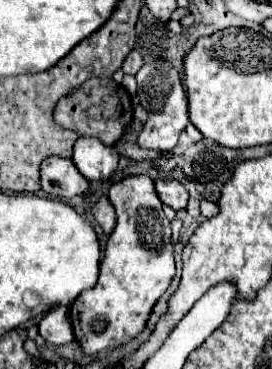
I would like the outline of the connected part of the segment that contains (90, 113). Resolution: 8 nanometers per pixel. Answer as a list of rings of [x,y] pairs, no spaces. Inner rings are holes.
[[[90,78],[86,80],[72,96],[66,96],[58,102],[54,120],[68,130],[74,130],[78,136],[94,136],[106,146],[114,146],[126,128],[130,126],[134,114],[132,114],[132,100],[130,94],[116,84],[112,78]]]

